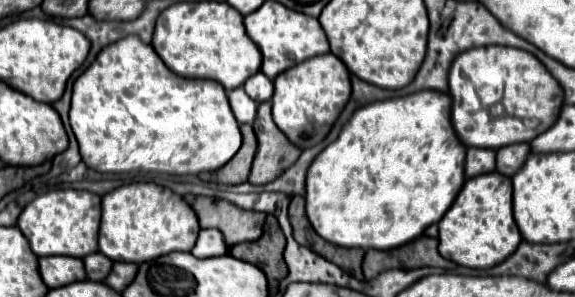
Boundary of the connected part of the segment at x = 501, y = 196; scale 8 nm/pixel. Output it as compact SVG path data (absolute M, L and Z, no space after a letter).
M491 172L469 178L453 206L439 222L439 254L467 268L491 268L509 258L521 242L521 232L513 220L511 178Z

